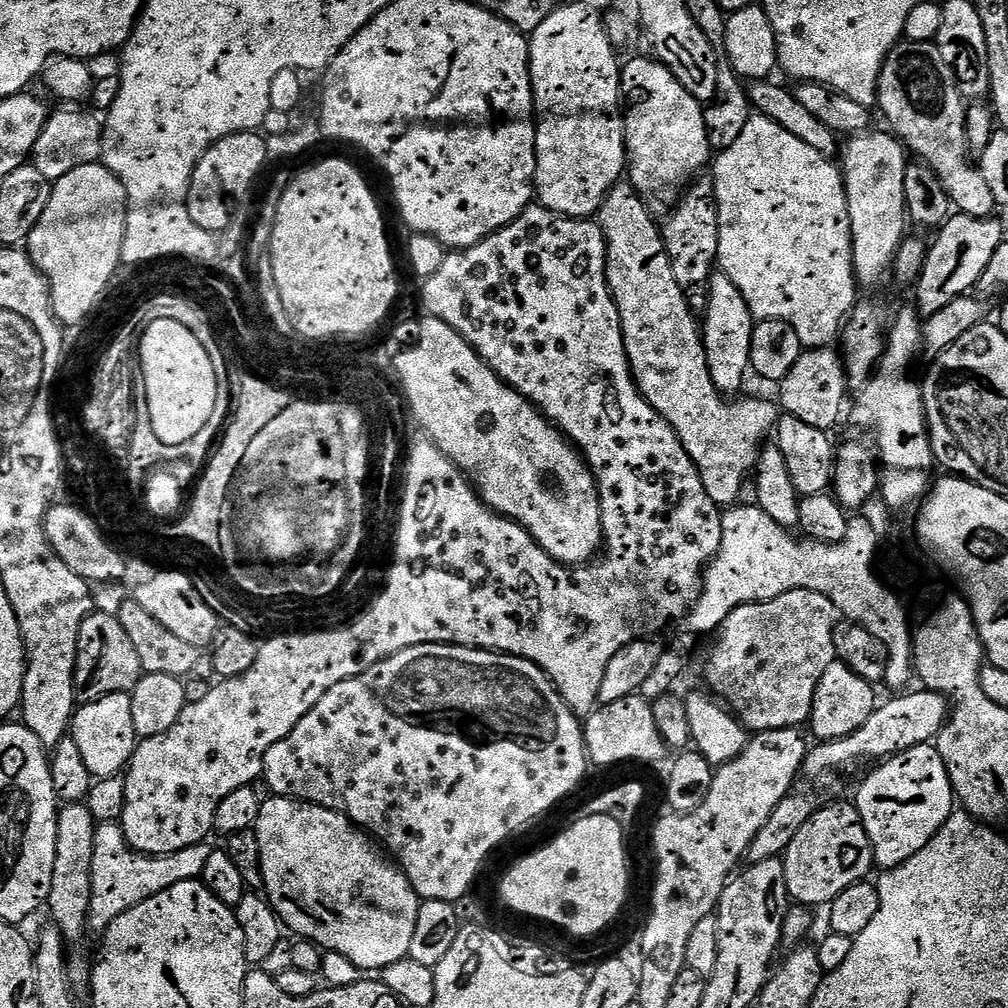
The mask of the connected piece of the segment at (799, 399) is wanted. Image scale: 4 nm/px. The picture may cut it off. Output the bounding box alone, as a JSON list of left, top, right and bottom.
[778,347,850,430]

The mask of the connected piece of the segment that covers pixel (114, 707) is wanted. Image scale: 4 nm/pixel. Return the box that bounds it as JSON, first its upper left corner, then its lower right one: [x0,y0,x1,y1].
[70,692,138,780]

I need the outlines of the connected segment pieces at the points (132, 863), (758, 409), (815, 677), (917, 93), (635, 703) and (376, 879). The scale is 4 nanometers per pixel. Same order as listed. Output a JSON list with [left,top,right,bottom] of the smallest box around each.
[[91,823,212,930],[598,182,778,506],[704,590,838,733],[878,40,998,218],[583,694,666,764],[254,795,422,974]]

